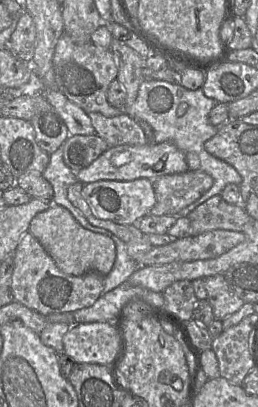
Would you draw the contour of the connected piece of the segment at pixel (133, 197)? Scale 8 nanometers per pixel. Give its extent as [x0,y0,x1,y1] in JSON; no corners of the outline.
[81,178,156,226]

